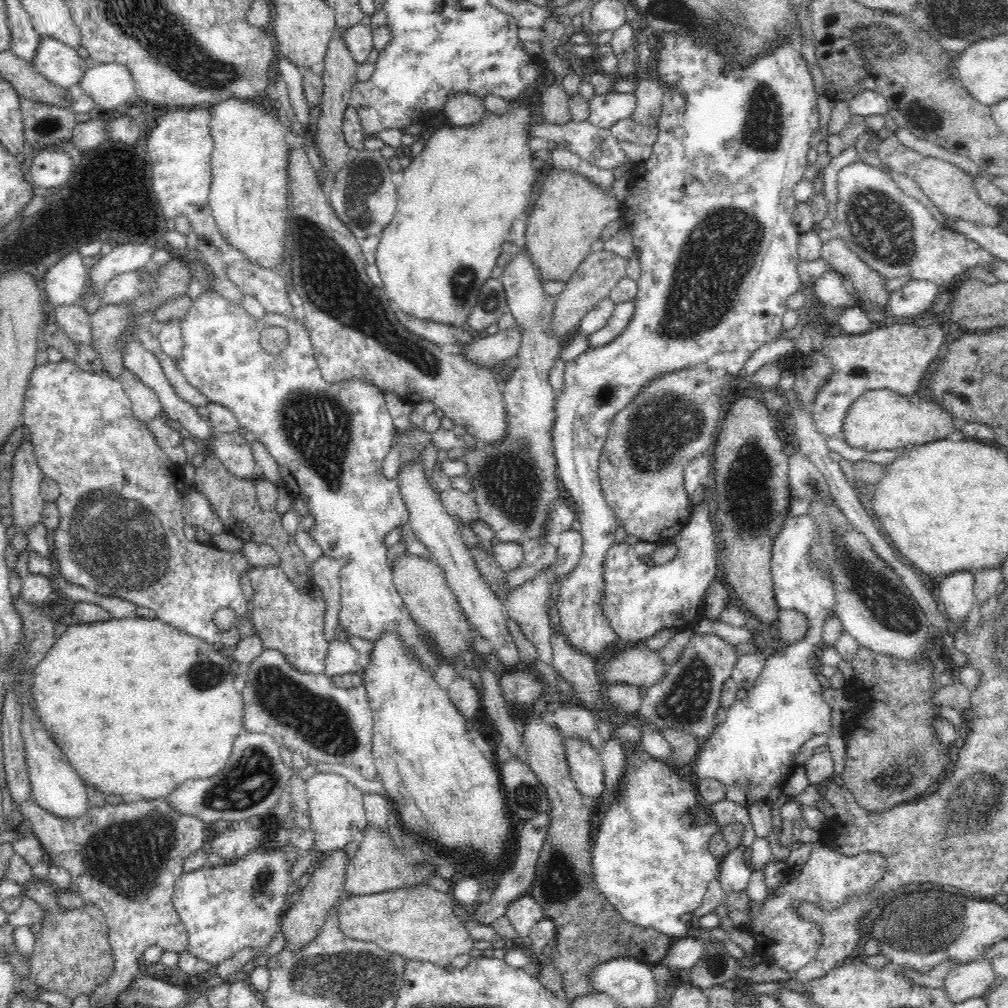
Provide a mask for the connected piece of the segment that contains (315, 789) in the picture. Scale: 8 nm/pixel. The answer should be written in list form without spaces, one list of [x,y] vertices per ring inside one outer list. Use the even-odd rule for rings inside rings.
[[[314,773],[308,777],[306,792],[309,799],[311,832],[314,834],[315,848],[321,852],[342,850],[348,843],[359,839],[366,830],[364,793],[352,785],[344,776],[336,773]]]

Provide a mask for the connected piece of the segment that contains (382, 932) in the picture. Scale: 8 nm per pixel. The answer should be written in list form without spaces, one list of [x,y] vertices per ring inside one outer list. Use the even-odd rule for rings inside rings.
[[[428,883],[408,888],[396,887],[380,894],[345,897],[336,907],[340,929],[353,939],[374,942],[380,948],[405,959],[448,966],[460,954],[474,948],[474,939],[454,914],[456,903],[450,893],[436,891]]]

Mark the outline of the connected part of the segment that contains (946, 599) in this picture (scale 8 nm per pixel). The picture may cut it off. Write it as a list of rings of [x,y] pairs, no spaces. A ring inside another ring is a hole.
[[[953,571],[940,580],[940,606],[946,613],[946,618],[960,622],[975,603],[975,576],[972,571]]]

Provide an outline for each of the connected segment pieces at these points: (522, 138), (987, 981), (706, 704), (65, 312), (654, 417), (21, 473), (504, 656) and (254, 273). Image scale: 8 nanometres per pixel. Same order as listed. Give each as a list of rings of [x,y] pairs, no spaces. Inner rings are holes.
[[[512,102],[510,110],[505,113],[496,114],[486,109],[480,119],[466,126],[448,125],[437,130],[424,142],[422,152],[418,156],[411,158],[410,165],[403,170],[403,182],[397,187],[397,207],[390,224],[380,234],[380,242],[375,256],[375,263],[378,267],[380,277],[384,283],[384,288],[389,299],[402,312],[412,315],[422,320],[432,320],[450,324],[462,328],[469,328],[467,318],[470,311],[478,300],[480,287],[490,279],[492,268],[496,266],[496,260],[500,256],[502,244],[509,239],[512,222],[515,218],[525,217],[532,206],[532,192],[530,190],[536,182],[538,170],[532,168],[534,156],[532,150],[528,148],[528,128],[534,122],[534,112],[526,106],[526,102]]]
[[[988,958],[955,965],[945,976],[942,990],[954,1003],[967,998],[984,997],[998,983],[996,972]]]
[[[694,633],[680,654],[680,660],[669,665],[664,678],[658,684],[643,689],[642,704],[636,713],[656,730],[676,727],[691,732],[704,743],[719,724],[716,711],[721,706],[723,682],[731,677],[737,661],[735,647],[714,634]]]
[[[79,303],[58,305],[50,309],[48,319],[63,328],[72,341],[80,343],[84,349],[92,350],[90,314]]]
[[[696,364],[694,369],[681,369],[650,382],[621,412],[614,418],[611,430],[603,444],[599,458],[599,481],[601,482],[602,495],[609,509],[613,510],[619,525],[624,527],[627,534],[633,534],[638,541],[660,542],[676,535],[682,529],[686,518],[691,516],[692,506],[684,483],[684,472],[688,463],[694,458],[704,455],[710,446],[715,443],[715,435],[718,433],[718,421],[720,420],[720,395],[728,385],[727,378],[716,376],[709,372],[706,364]]]
[[[24,436],[12,460],[13,524],[16,530],[28,536],[28,530],[42,520],[44,500],[40,483],[44,478],[29,436]]]
[[[421,461],[406,462],[397,478],[404,503],[408,508],[407,524],[415,537],[422,541],[422,544],[429,550],[429,554],[433,555],[443,568],[447,583],[461,605],[466,618],[471,622],[471,626],[481,638],[492,646],[501,666],[513,666],[511,671],[520,668],[519,650],[509,632],[505,608],[485,579],[481,577],[480,572],[477,571],[474,559],[460,537],[458,524],[445,511],[440,495],[432,490],[430,479],[426,478]]]
[[[236,261],[227,264],[226,274],[245,295],[253,296],[263,304],[267,313],[281,314],[296,322],[304,322],[302,308],[294,307],[288,299],[289,290],[280,270],[268,270],[249,265],[248,262]]]

